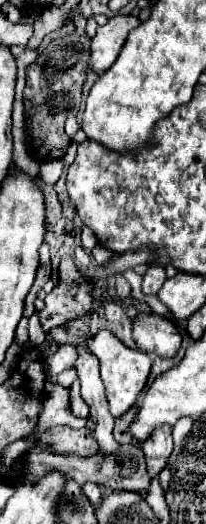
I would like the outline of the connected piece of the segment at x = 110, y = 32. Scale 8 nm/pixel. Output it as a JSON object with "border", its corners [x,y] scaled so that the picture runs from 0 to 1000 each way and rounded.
{"border":[[[549,31],[510,50],[471,50],[471,65],[442,76],[442,118],[432,130],[461,141],[529,134],[529,126],[568,115],[587,88],[617,65],[675,50],[655,31]]]}

